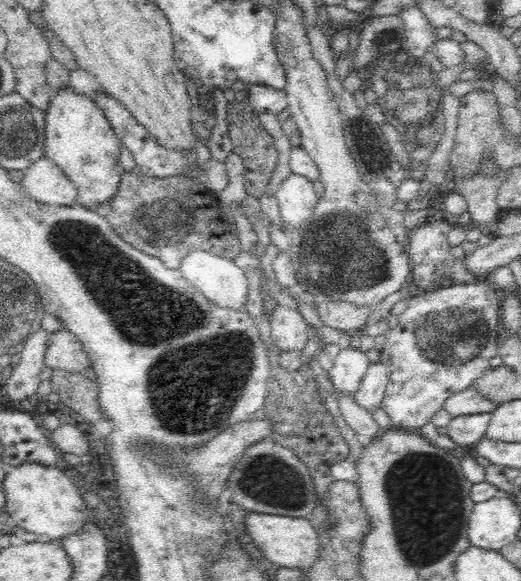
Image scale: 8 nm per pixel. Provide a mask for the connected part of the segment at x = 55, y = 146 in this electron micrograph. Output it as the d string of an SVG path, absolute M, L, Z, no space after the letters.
M69 87L57 90L51 98L49 108L45 111L45 144L44 155L49 158L64 174L75 183L75 203L96 212L96 208L116 195L121 178L125 174L119 164L119 141L105 113L90 96L77 94Z

